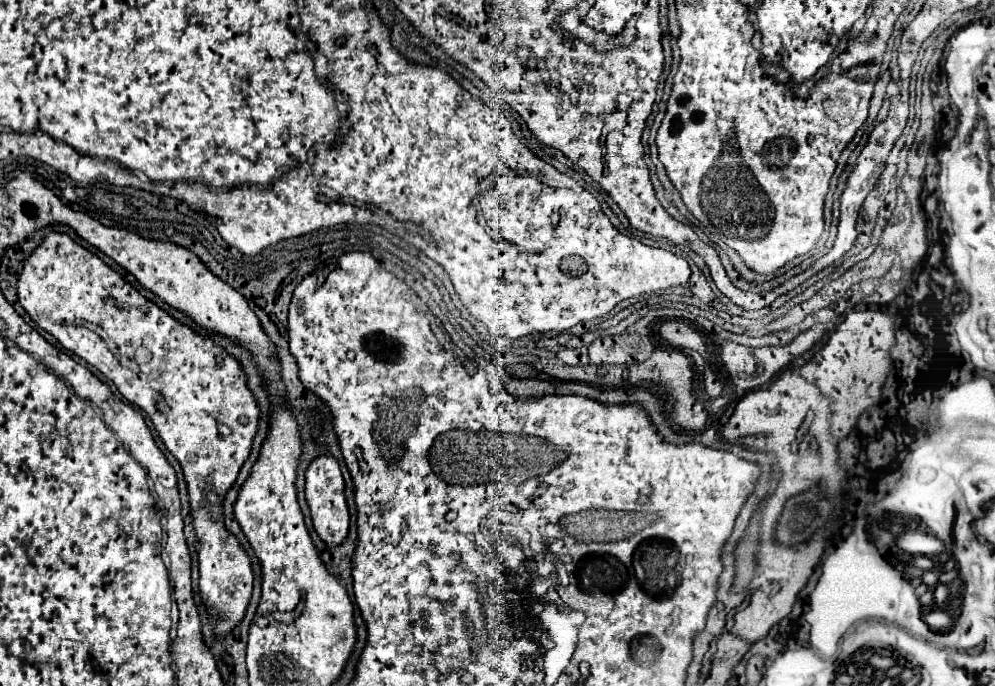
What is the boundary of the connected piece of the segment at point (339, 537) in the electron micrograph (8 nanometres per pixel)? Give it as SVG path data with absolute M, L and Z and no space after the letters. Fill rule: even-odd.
M319 456L311 462L305 476L307 476L305 498L307 498L309 510L311 510L313 526L323 542L327 542L329 546L331 544L337 546L345 540L345 536L349 532L349 510L347 510L347 502L345 502L345 494L343 494L345 484L343 484L339 462L333 456Z

